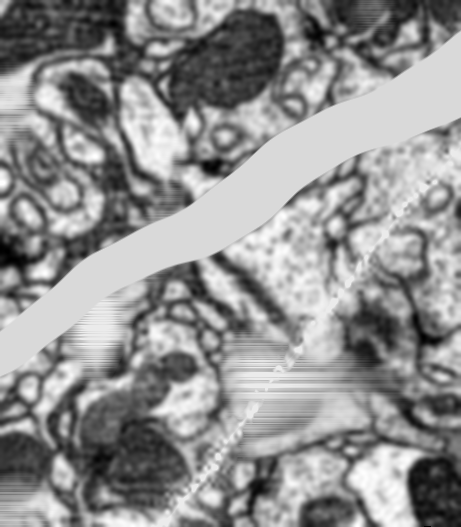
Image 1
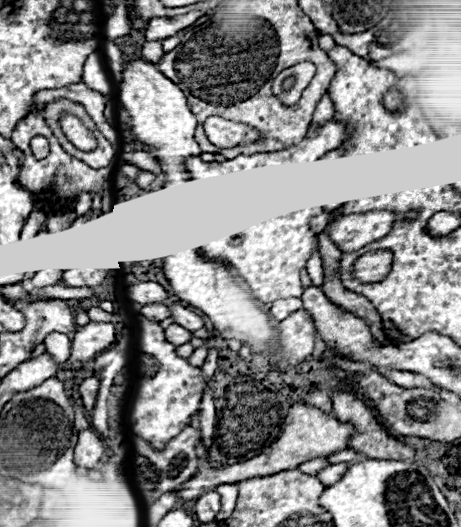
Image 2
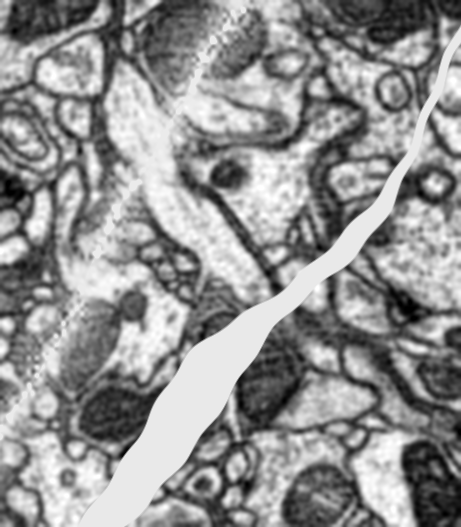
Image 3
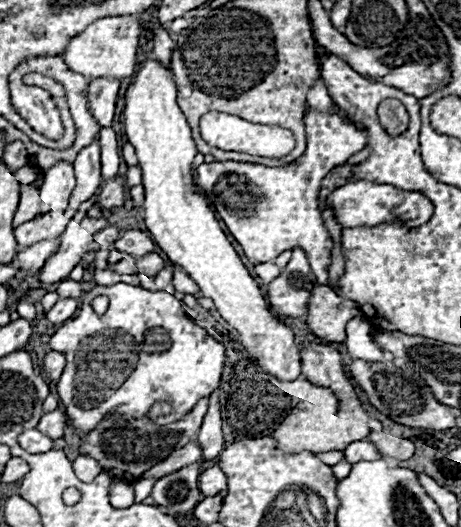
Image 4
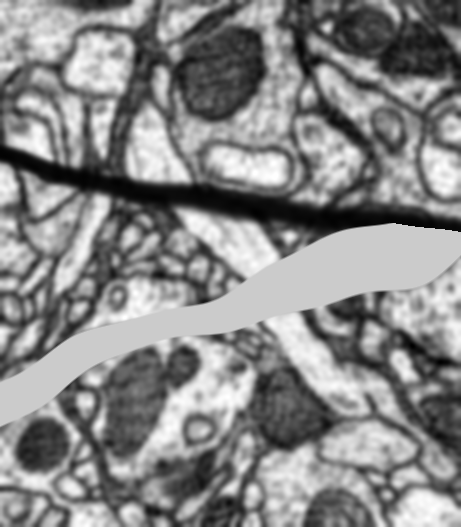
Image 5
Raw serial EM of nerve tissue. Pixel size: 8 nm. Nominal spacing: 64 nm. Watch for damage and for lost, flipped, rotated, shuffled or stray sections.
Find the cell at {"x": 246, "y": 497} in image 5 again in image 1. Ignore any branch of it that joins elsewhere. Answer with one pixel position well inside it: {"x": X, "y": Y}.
{"x": 245, "y": 473}

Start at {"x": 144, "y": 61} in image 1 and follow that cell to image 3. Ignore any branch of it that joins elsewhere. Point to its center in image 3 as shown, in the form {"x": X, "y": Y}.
{"x": 127, "y": 40}

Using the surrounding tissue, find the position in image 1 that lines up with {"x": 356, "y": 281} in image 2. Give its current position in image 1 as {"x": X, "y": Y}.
{"x": 391, "y": 272}

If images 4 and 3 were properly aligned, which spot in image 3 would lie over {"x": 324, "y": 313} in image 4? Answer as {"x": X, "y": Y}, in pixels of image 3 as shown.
{"x": 359, "y": 303}

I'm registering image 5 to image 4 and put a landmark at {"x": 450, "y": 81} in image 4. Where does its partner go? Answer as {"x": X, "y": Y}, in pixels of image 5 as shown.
{"x": 445, "y": 86}

